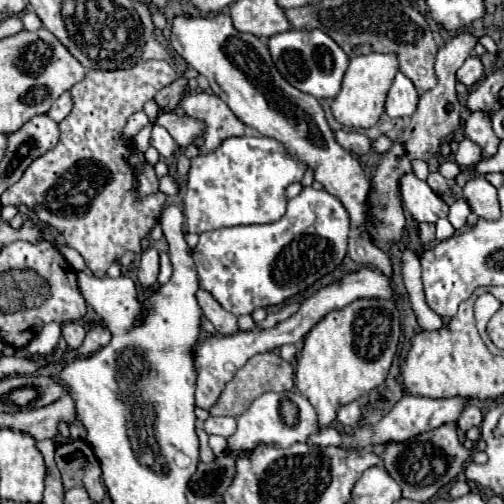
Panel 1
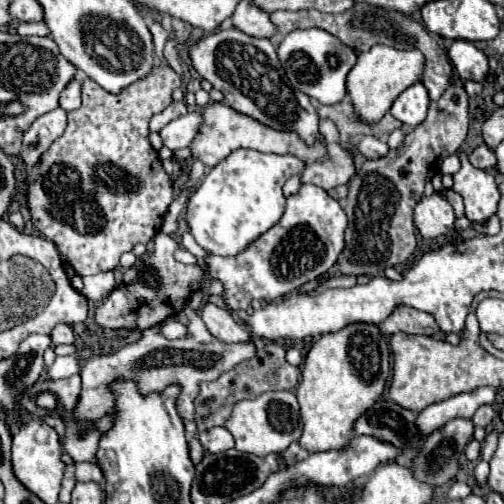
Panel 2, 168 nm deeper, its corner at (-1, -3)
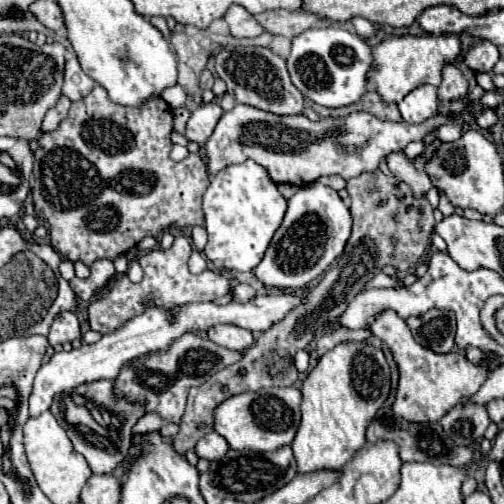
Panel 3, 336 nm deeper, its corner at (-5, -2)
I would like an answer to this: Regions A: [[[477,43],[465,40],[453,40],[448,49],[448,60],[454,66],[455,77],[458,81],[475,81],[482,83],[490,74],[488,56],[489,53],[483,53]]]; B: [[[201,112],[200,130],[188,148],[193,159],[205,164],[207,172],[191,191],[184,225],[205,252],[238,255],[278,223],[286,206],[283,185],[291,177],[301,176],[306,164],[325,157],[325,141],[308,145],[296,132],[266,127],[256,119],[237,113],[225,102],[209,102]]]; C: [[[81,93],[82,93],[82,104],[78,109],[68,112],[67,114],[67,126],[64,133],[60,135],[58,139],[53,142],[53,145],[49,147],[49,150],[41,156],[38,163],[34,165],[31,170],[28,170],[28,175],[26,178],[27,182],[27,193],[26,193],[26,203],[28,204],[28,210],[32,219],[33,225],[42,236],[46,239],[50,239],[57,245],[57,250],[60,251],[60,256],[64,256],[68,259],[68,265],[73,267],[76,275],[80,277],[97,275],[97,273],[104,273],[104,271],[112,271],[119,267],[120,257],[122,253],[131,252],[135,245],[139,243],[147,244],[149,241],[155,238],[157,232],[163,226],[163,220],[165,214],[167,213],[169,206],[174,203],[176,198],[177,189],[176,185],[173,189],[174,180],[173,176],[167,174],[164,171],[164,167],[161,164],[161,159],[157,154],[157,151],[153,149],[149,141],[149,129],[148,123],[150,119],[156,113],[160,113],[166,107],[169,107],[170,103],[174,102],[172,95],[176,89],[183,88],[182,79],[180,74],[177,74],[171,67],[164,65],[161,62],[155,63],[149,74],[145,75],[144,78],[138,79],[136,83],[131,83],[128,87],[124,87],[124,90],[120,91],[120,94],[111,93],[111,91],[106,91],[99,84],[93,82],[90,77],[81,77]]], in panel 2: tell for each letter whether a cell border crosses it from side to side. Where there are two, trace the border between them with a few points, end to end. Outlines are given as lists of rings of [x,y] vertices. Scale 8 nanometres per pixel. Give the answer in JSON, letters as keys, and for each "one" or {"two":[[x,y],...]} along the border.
{"A":"one","B":{"two":[[306,163],[294,154],[263,152],[253,148],[238,147],[207,169]]},"C":"one"}

